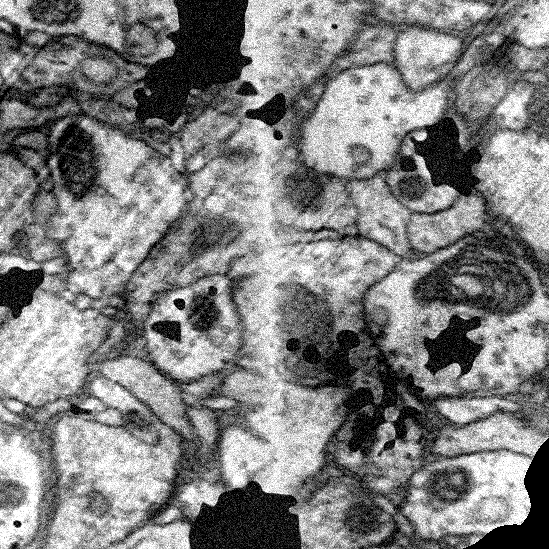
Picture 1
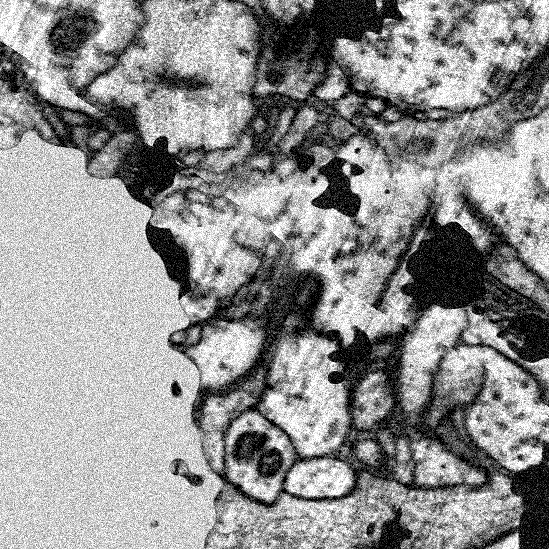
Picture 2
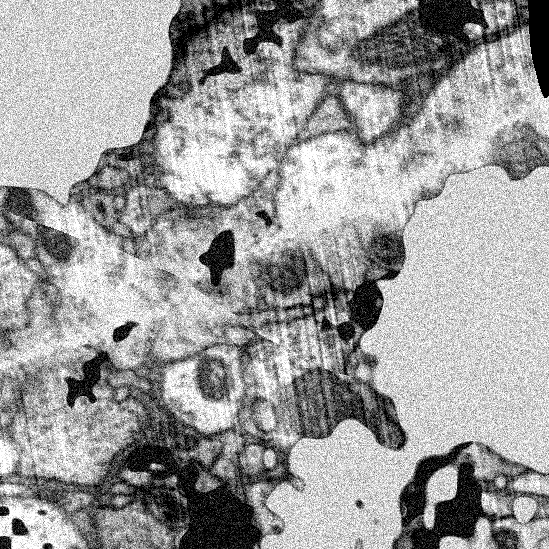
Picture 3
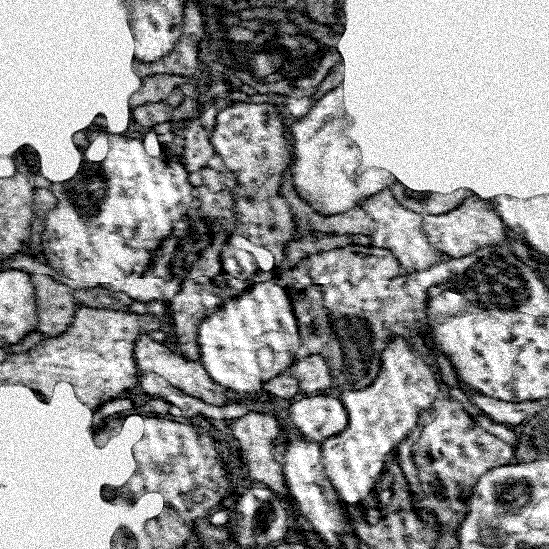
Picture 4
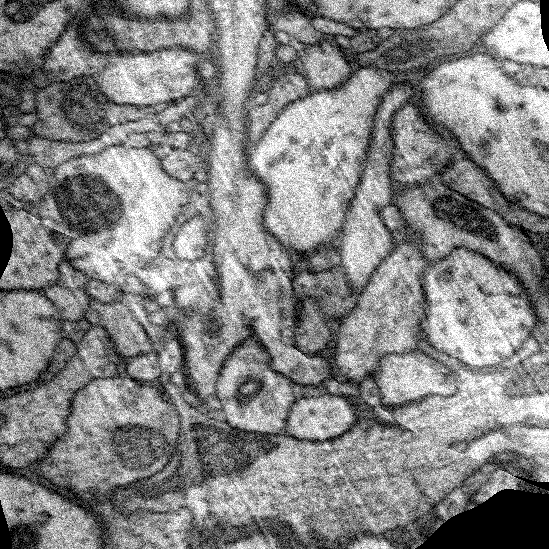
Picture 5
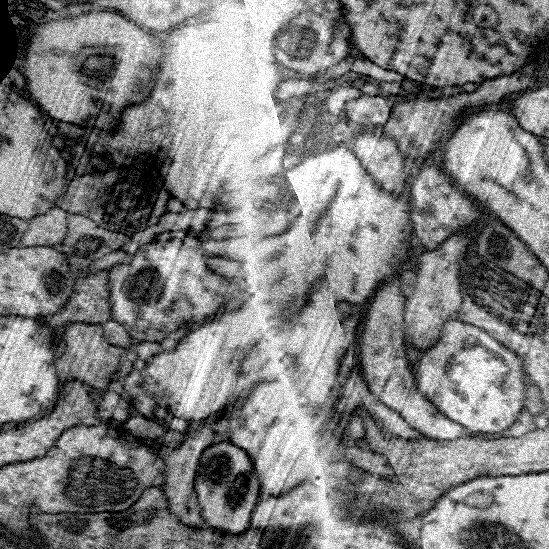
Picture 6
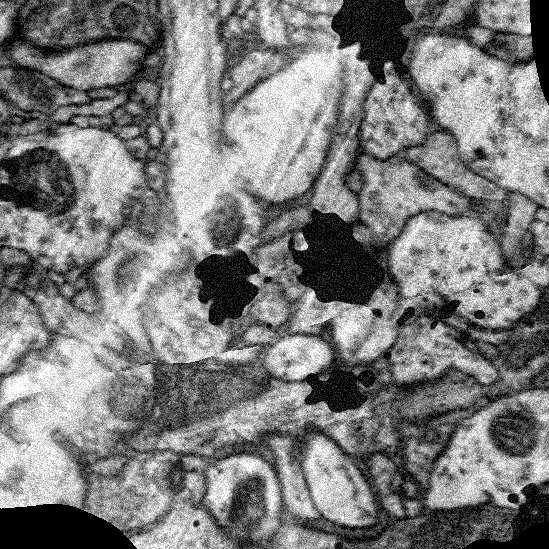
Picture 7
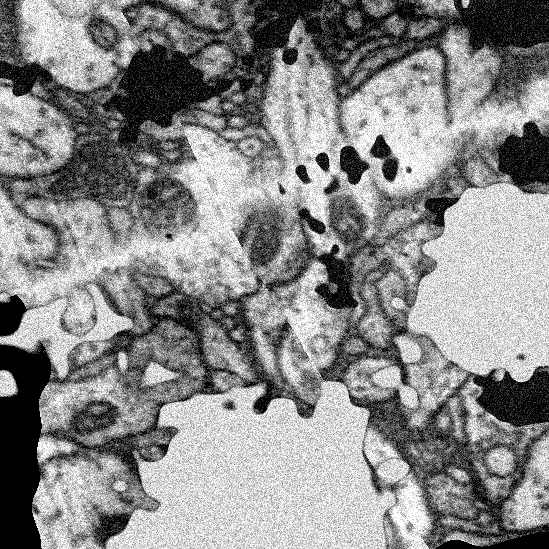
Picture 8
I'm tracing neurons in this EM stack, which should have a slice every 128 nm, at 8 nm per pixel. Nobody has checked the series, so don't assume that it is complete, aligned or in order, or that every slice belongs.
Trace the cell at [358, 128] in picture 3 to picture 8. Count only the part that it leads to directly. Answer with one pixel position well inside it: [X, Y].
[473, 63]

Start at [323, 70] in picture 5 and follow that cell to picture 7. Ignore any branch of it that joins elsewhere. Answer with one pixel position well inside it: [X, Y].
[271, 30]

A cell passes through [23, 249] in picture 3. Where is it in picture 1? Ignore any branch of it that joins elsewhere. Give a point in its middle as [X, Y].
[38, 142]

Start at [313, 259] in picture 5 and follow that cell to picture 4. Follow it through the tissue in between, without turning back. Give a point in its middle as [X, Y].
[303, 247]

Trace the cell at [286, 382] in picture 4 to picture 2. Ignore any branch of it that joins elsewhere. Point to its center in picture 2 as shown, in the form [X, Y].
[369, 452]

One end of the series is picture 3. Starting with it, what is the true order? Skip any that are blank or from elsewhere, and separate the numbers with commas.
3, 1, 4, 8, 7, 5, 2, 6

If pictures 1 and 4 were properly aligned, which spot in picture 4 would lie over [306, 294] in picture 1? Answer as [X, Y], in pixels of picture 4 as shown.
[362, 309]

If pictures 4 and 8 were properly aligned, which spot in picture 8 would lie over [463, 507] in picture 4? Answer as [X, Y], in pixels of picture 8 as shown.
[526, 458]

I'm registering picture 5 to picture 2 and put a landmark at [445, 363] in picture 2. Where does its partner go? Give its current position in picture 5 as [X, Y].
[386, 269]

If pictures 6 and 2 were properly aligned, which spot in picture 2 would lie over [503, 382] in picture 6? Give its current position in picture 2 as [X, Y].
[544, 423]

